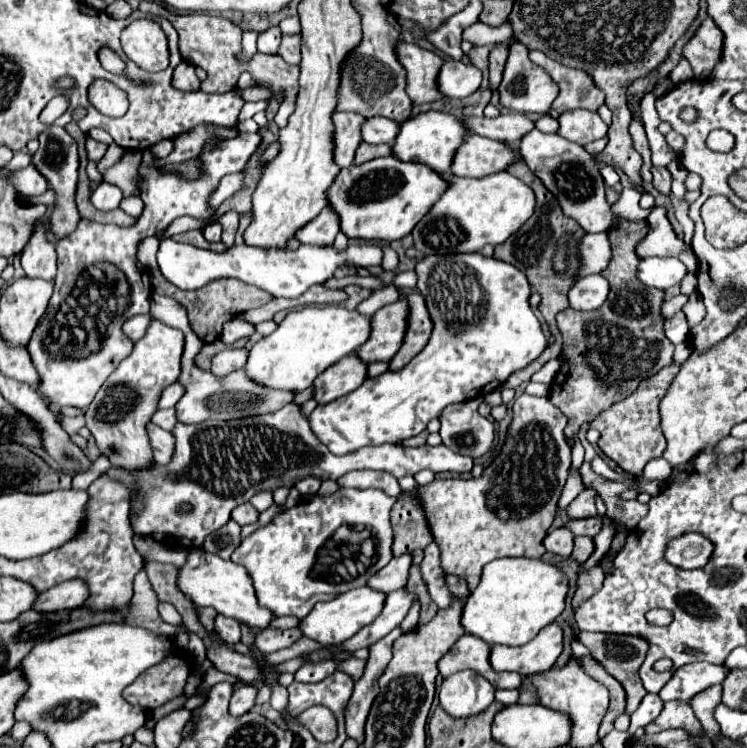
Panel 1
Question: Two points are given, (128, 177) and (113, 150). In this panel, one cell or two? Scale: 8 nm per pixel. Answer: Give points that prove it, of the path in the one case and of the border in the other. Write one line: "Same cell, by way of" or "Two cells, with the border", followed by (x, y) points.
Two cells, with the border (103, 175), (110, 168), (112, 168), (112, 166), (118, 165), (118, 162), (122, 160), (122, 158), (127, 154), (127, 151)

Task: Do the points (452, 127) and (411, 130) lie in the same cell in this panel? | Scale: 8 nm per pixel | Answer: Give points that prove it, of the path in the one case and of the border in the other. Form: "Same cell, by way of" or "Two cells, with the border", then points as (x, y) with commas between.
Same cell, by way of (426, 130)

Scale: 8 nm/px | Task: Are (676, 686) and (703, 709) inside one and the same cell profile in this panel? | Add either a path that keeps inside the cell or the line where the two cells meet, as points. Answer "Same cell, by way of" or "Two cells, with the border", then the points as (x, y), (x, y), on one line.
Two cells, with the border (689, 704), (690, 700), (703, 689), (709, 688), (710, 686), (715, 686), (716, 684), (721, 685)

